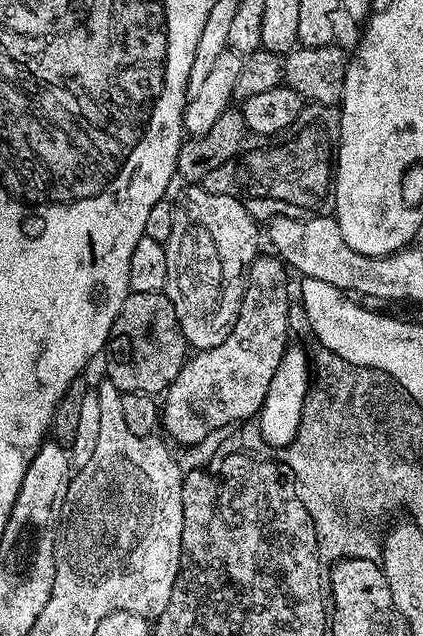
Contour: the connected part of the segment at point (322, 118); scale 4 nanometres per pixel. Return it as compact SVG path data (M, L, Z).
M322 103L302 106L299 117L290 125L288 131L266 138L262 147L250 146L240 152L235 163L237 179L241 182L240 194L246 200L266 199L269 203L286 203L287 206L294 207L289 209L309 217L326 214L335 203L335 148L340 130L341 112L336 106L328 107Z

